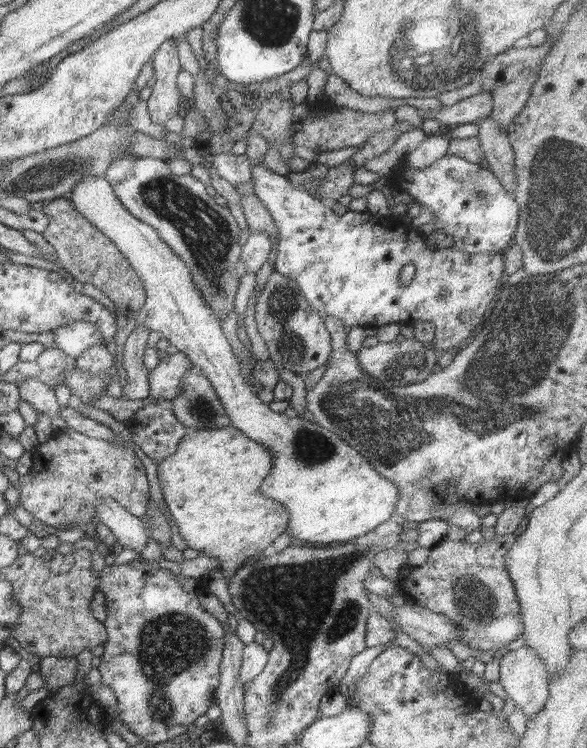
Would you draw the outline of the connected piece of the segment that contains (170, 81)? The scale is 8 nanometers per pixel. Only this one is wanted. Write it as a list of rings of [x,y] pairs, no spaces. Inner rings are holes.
[[[174,38],[163,42],[152,60],[156,83],[146,99],[146,106],[152,123],[164,125],[166,121],[182,115],[186,108],[176,85],[176,76],[182,68]]]

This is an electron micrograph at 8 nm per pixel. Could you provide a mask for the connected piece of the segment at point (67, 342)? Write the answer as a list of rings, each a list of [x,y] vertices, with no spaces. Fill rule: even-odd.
[[[82,320],[67,322],[64,326],[54,330],[53,333],[57,348],[67,356],[74,357],[75,360],[91,346],[106,344],[103,334],[98,333],[98,328],[91,322]]]

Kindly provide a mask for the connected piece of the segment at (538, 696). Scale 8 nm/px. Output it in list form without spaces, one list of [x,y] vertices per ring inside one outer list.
[[[530,646],[508,651],[500,659],[500,683],[520,706],[528,721],[545,705],[549,697],[549,674],[538,653]]]

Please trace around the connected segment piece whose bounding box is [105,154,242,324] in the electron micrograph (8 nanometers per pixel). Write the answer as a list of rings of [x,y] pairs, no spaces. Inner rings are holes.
[[[120,156],[110,164],[106,170],[106,180],[116,194],[120,203],[138,220],[159,232],[159,237],[177,254],[186,264],[192,274],[192,281],[199,290],[202,300],[216,313],[222,324],[225,316],[234,311],[234,299],[241,278],[232,274],[238,259],[241,258],[240,234],[241,229],[229,208],[219,206],[208,195],[206,186],[192,175],[178,176],[172,173],[168,162],[158,158],[138,158],[138,156]]]

